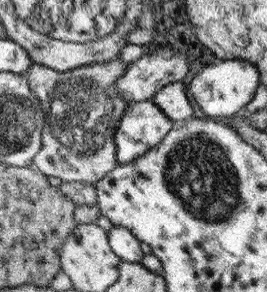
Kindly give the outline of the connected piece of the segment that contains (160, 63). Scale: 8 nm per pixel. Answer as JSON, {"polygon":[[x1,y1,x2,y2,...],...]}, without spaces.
{"polygon":[[161,48,133,60,113,86,125,102,149,101,162,86,181,81,188,67,183,51]]}

